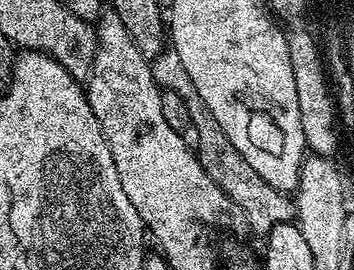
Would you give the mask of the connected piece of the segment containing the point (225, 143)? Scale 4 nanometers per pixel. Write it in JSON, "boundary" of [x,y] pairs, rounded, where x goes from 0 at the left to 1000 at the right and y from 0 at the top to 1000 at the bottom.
{"boundary":[[[486,174],[466,178],[427,230],[429,285],[455,333],[503,352],[525,381],[542,444],[540,474],[554,478],[554,522],[548,519],[548,563],[562,581],[582,648],[605,663],[605,678],[624,700],[653,744],[667,748],[684,778],[684,804],[712,830],[712,848],[734,870],[754,870],[782,819],[825,819],[831,804],[831,759],[799,711],[777,700],[763,678],[743,670],[695,604],[695,589],[664,556],[650,515],[627,485],[596,415],[573,389],[571,367],[551,333],[548,307],[514,241],[494,185]]]}

